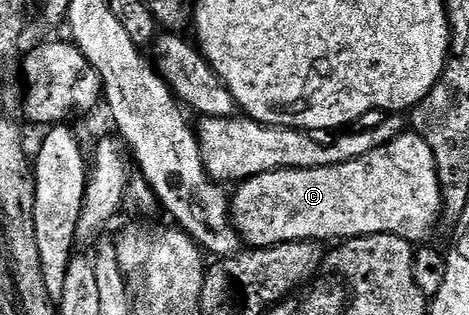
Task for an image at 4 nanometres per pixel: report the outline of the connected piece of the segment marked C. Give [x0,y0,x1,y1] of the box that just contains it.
[230,130,444,248]

